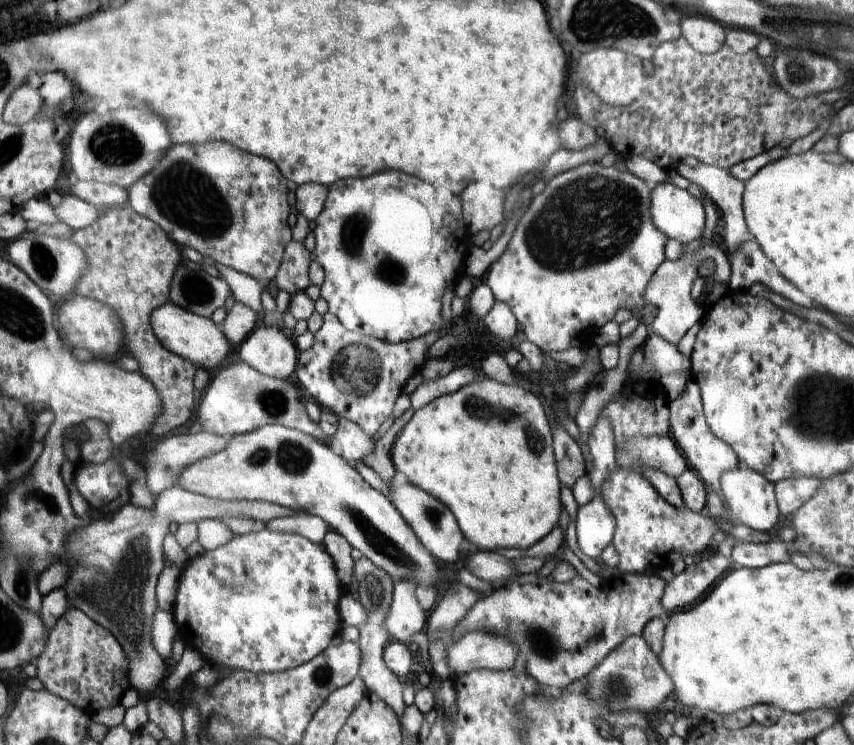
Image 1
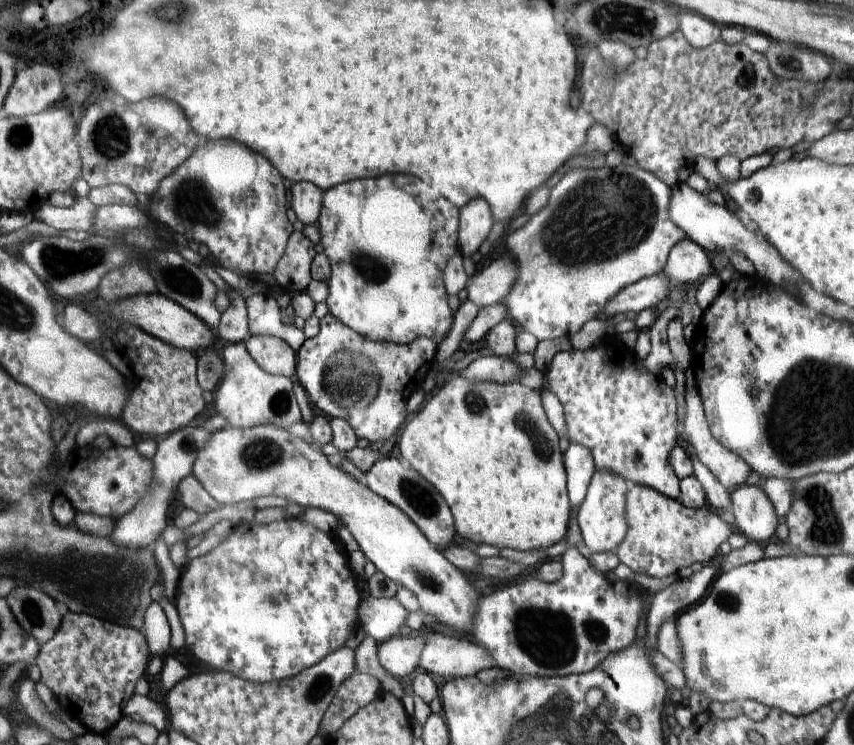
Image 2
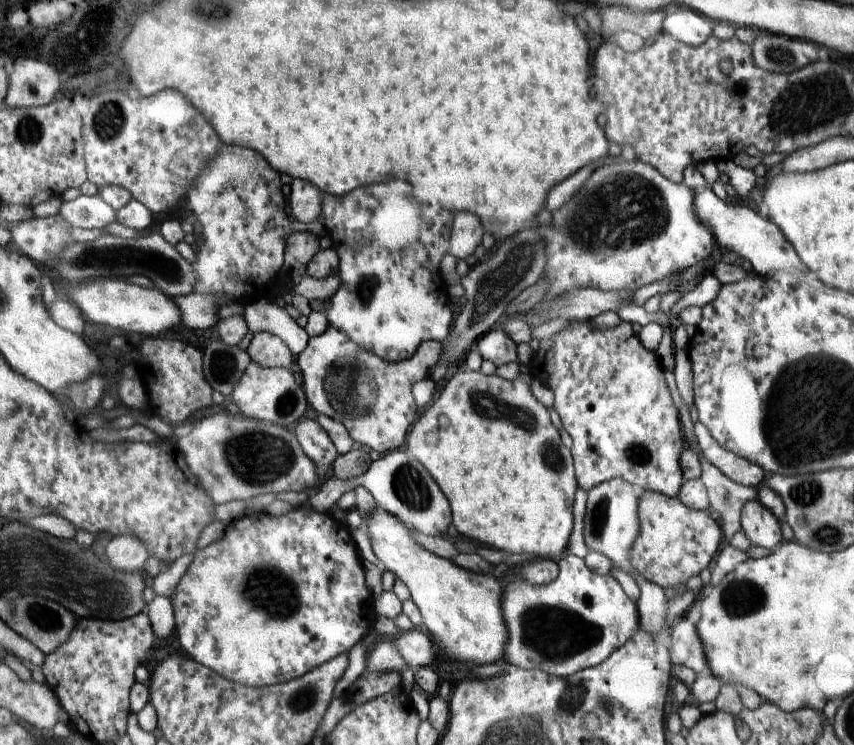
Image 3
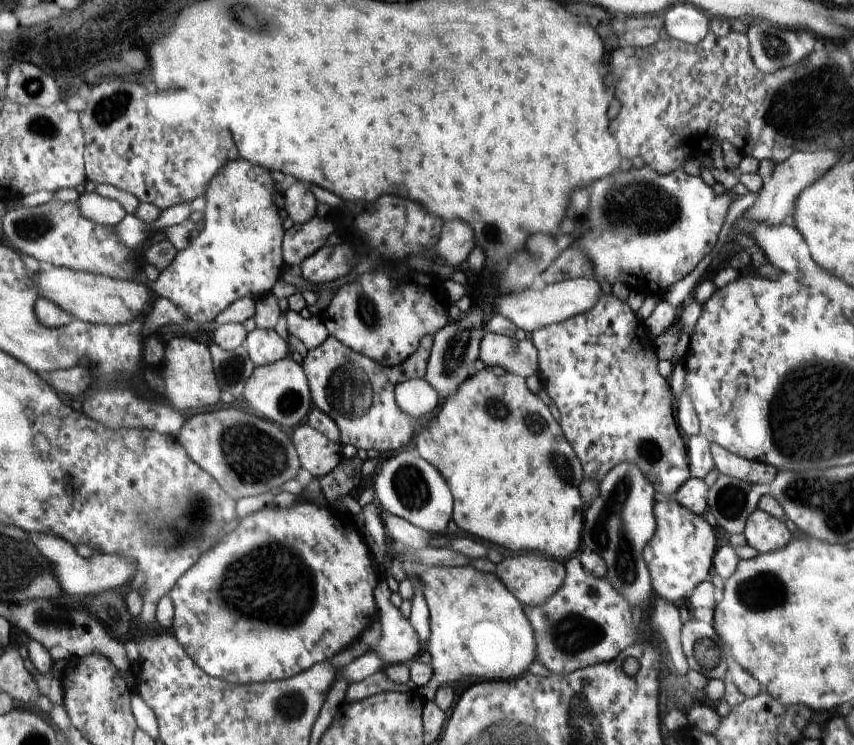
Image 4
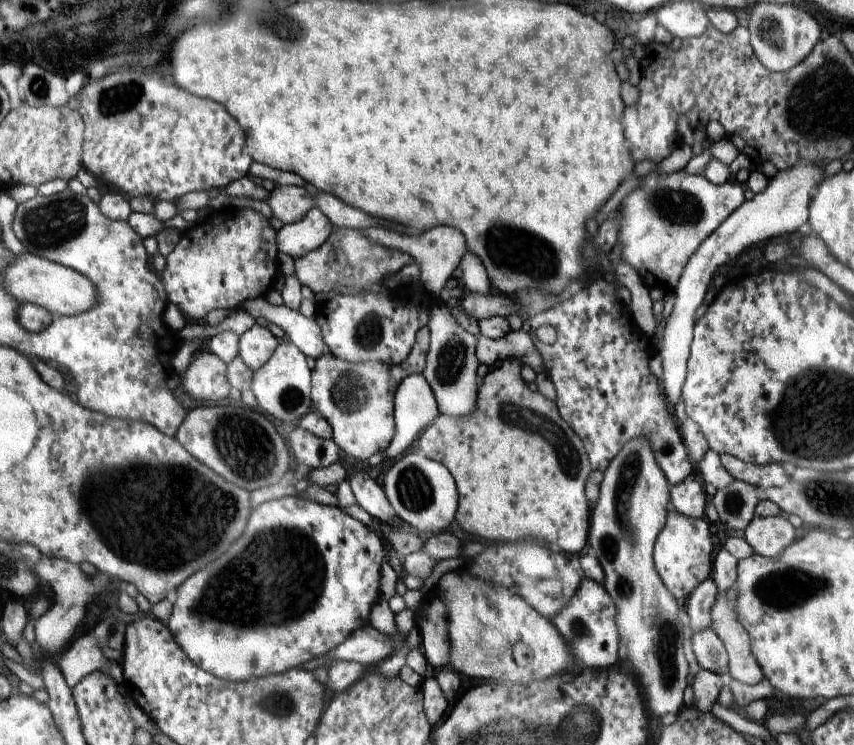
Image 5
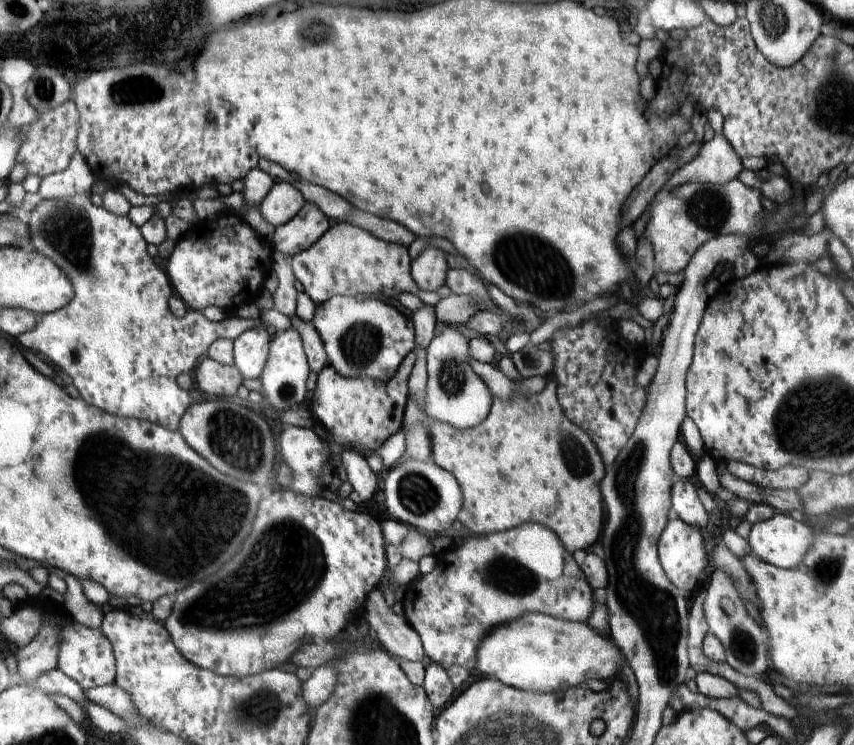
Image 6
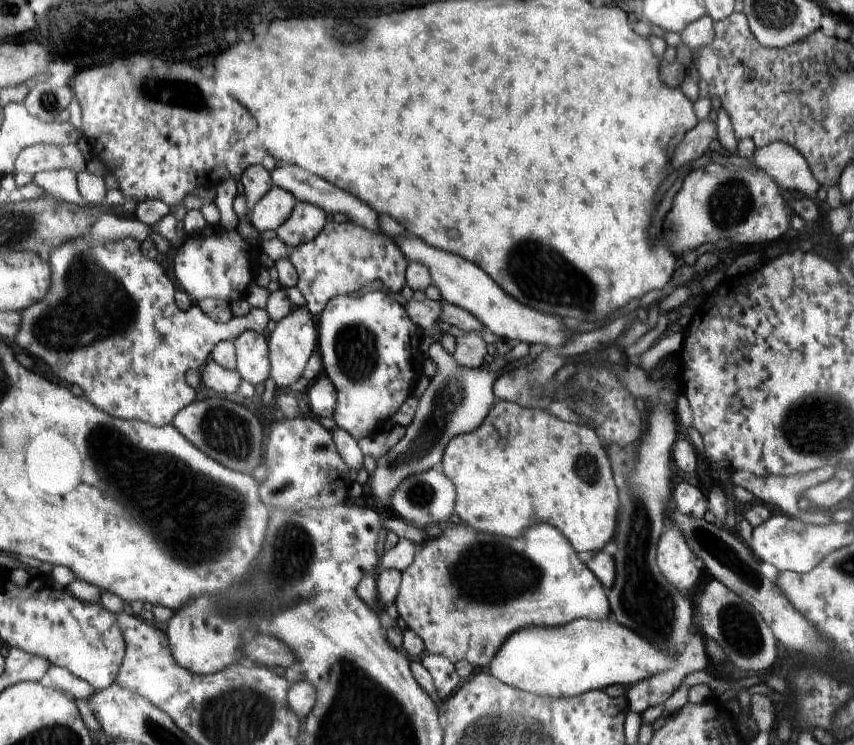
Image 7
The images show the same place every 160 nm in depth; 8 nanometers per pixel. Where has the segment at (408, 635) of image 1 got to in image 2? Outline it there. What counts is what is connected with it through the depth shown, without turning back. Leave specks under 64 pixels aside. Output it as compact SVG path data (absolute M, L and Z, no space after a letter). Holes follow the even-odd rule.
M369 595L358 610L360 628L378 644L383 643L400 634L409 613L395 597L375 599Z

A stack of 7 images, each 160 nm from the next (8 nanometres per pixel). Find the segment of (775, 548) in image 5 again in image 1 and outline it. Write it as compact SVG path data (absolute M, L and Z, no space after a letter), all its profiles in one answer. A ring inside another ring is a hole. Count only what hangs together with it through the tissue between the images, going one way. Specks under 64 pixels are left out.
M740 465L736 470L726 473L721 480L722 498L728 512L732 512L744 526L758 532L770 532L778 518L778 506L776 506L776 485L770 482L758 471L750 470L748 467Z

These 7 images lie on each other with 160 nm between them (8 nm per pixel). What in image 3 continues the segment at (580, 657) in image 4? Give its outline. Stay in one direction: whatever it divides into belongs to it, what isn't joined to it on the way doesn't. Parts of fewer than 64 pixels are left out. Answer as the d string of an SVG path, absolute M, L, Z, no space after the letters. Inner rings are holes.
M566 553L562 561L561 574L547 585L535 585L524 579L513 579L505 588L504 620L510 634L504 660L521 669L540 669L560 677L572 677L581 670L595 667L606 661L610 655L634 637L641 624L638 624L636 604L628 600L624 590L610 573L596 576L590 572L585 559Z

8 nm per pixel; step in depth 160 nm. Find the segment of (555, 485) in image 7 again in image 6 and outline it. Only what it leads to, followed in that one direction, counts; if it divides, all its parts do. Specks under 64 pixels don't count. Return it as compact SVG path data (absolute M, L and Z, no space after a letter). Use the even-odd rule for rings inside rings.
M548 376L546 388L540 394L518 394L510 399L493 398L487 420L474 428L458 430L438 420L423 421L430 434L430 450L433 462L451 474L458 474L462 482L462 494L466 494L466 506L462 506L462 524L474 534L488 534L510 530L522 522L538 522L558 534L570 553L588 548L598 540L602 528L604 504L600 492L600 480L604 480L608 468L604 467L594 440L580 425L572 424L557 398L556 376Z

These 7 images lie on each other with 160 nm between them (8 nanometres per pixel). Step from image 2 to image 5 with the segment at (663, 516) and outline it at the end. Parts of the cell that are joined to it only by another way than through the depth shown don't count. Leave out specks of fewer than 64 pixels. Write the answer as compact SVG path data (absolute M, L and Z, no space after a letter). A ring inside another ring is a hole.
M672 509L666 516L666 524L658 534L654 546L653 558L656 572L660 574L660 579L668 588L668 592L674 598L678 598L682 606L687 605L686 600L690 594L693 594L692 590L696 590L696 586L702 584L702 580L706 580L712 570L714 546L710 542L710 528L706 524L707 521L707 519L688 518Z

